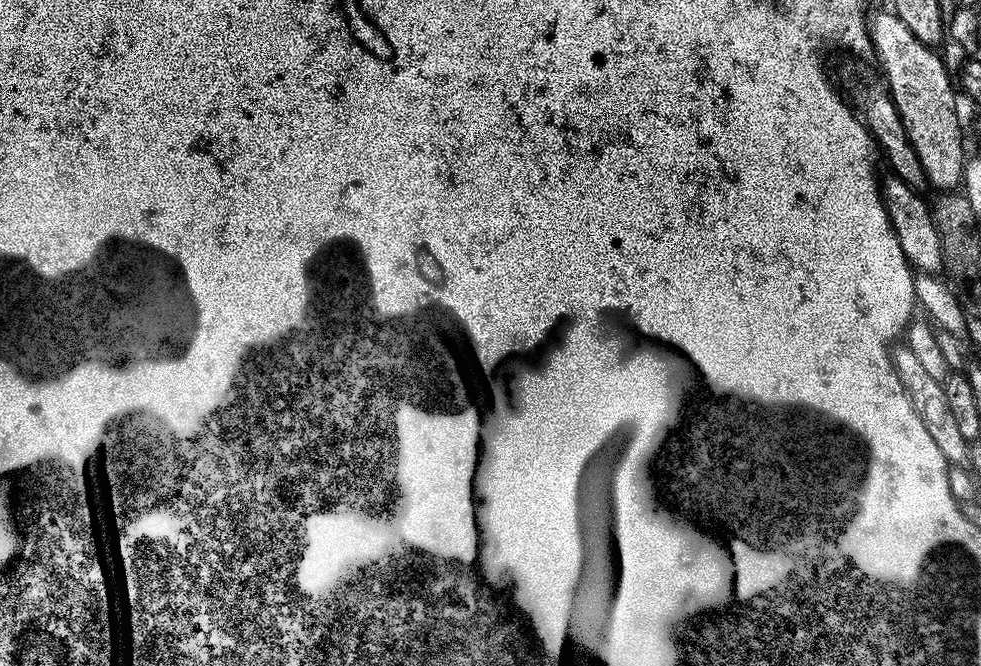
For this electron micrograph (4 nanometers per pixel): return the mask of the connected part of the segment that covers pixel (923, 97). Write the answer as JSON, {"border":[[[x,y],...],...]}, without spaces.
{"border":[[[895,11],[872,12],[870,16],[871,51],[876,52],[875,63],[888,85],[888,93],[892,95],[894,106],[906,126],[906,134],[914,146],[914,154],[918,154],[918,162],[922,162],[922,170],[926,174],[929,185],[936,190],[956,190],[961,187],[964,178],[964,132],[960,129],[960,116],[956,113],[956,92],[954,80],[950,77],[950,69],[944,65],[941,53],[929,45],[918,42],[914,34],[896,16]]]}

